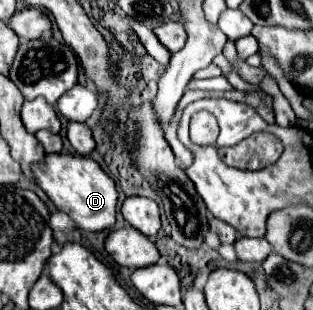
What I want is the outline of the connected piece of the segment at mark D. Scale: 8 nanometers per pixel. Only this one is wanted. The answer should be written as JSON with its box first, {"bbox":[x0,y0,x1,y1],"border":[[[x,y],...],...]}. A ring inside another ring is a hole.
{"bbox":[32,153,118,233],"border":[[[56,153],[48,155],[44,165],[36,165],[32,171],[36,175],[38,185],[46,191],[56,209],[70,215],[80,229],[98,233],[110,229],[116,223],[116,203],[118,203],[116,185],[94,159]]]}

